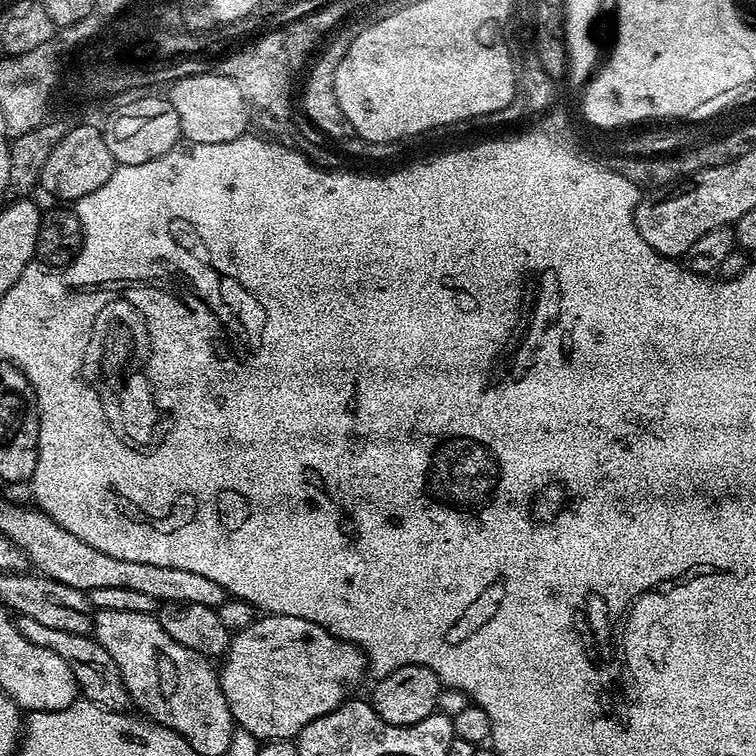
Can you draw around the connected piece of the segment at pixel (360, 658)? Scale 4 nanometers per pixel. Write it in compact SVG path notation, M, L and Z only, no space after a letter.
M257 615L250 626L231 637L228 650L222 657L218 675L222 694L230 706L235 727L241 732L249 732L258 742L270 740L292 740L314 718L330 714L360 684L366 672L366 657L361 648L345 640L331 636L318 622L293 616Z

